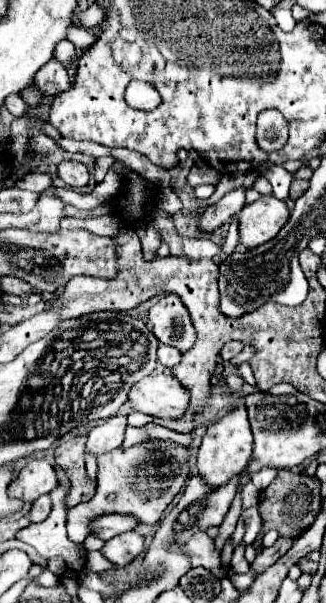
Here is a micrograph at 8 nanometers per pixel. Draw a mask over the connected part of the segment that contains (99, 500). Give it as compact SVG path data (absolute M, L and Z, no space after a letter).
M148 441L128 449L114 449L98 457L98 491L96 495L68 509L68 537L82 543L82 537L90 535L90 523L96 517L122 513L132 515L140 523L154 525L160 521L172 499L186 487L190 477L190 449L174 441Z

